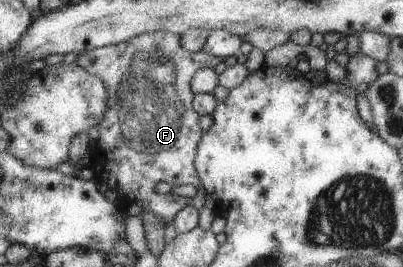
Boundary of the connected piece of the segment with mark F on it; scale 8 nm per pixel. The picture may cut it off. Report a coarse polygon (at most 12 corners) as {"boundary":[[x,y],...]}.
{"boundary":[[141,34],[77,55],[108,86],[90,168],[171,224],[202,182],[192,80],[225,58]]}

